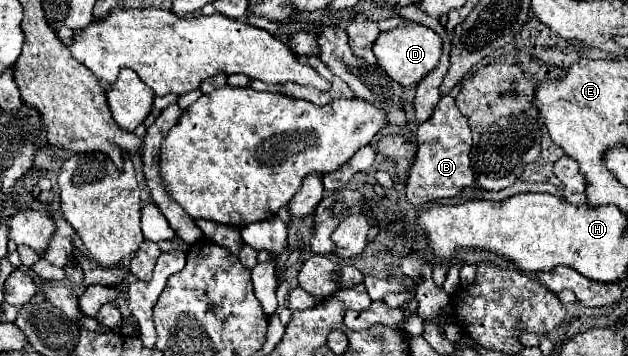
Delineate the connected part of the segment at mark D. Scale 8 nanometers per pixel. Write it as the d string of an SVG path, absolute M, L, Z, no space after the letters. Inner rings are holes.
M407 22L405 26L393 28L389 32L381 32L373 44L373 54L377 56L377 64L401 86L417 86L431 70L437 68L441 58L441 38L431 28L415 22Z

